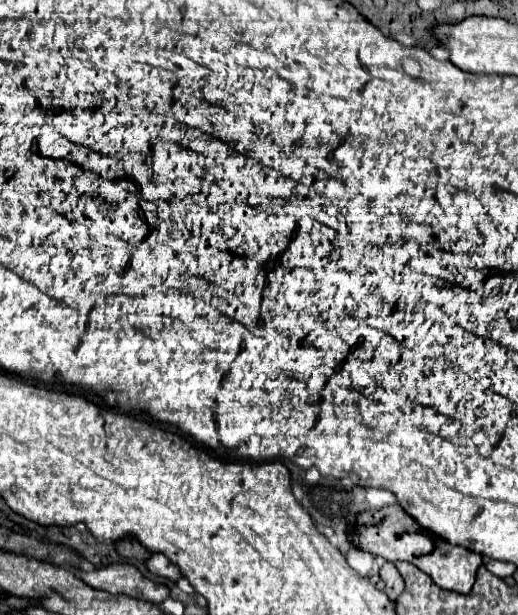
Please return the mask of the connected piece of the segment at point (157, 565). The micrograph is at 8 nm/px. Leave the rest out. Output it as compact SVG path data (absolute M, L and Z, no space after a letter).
M150 553L150 557L146 559L146 567L150 573L158 575L158 577L166 577L170 581L178 581L182 575L178 571L178 567L174 563L170 563L164 555L160 553Z

